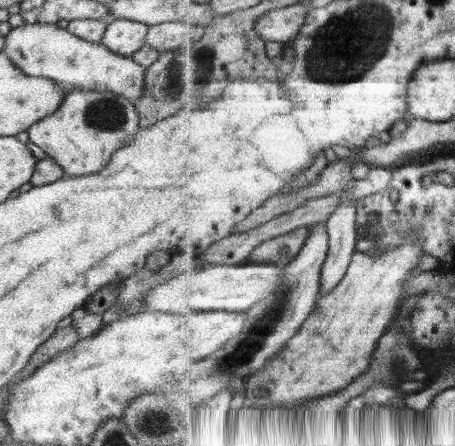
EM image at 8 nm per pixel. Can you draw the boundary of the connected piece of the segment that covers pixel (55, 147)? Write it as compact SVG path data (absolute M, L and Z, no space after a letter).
M79 88L65 95L55 112L35 122L26 131L29 140L42 148L64 170L66 176L76 177L105 169L113 153L129 145L139 129L136 108L128 98L109 91L85 91Z

